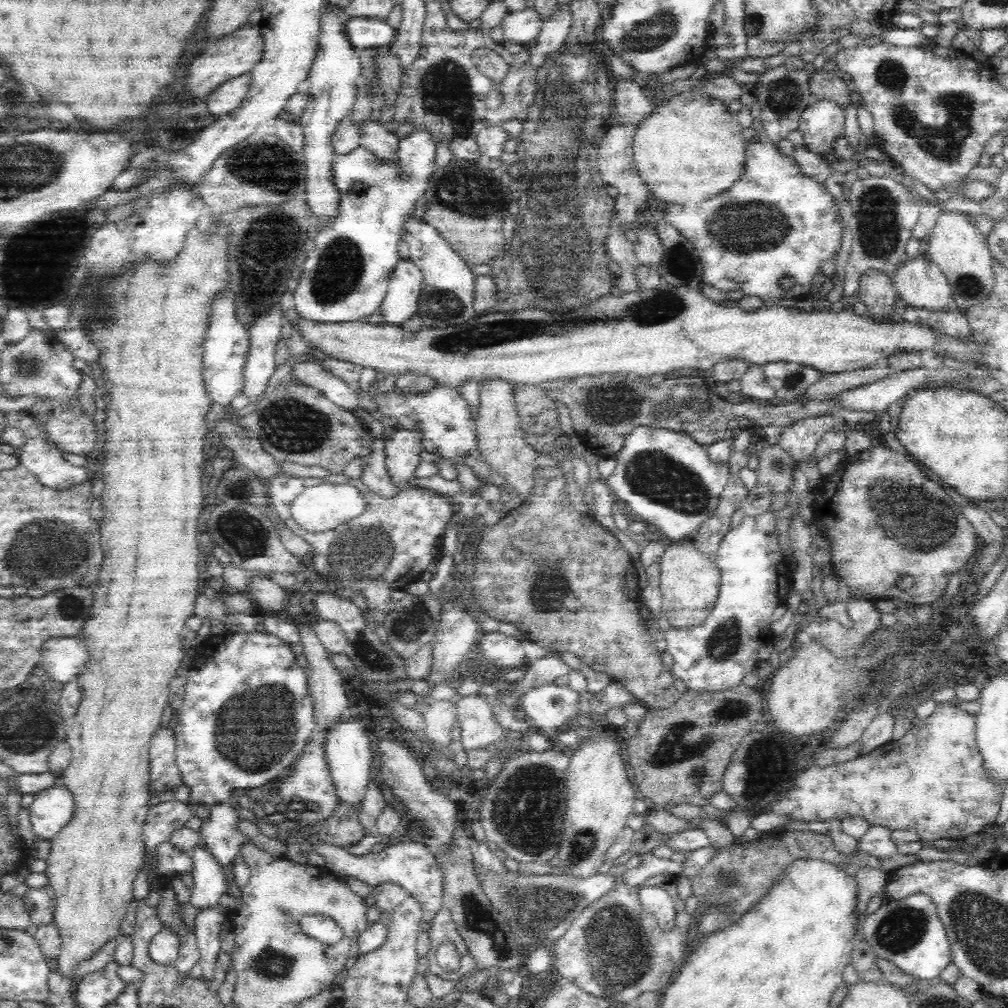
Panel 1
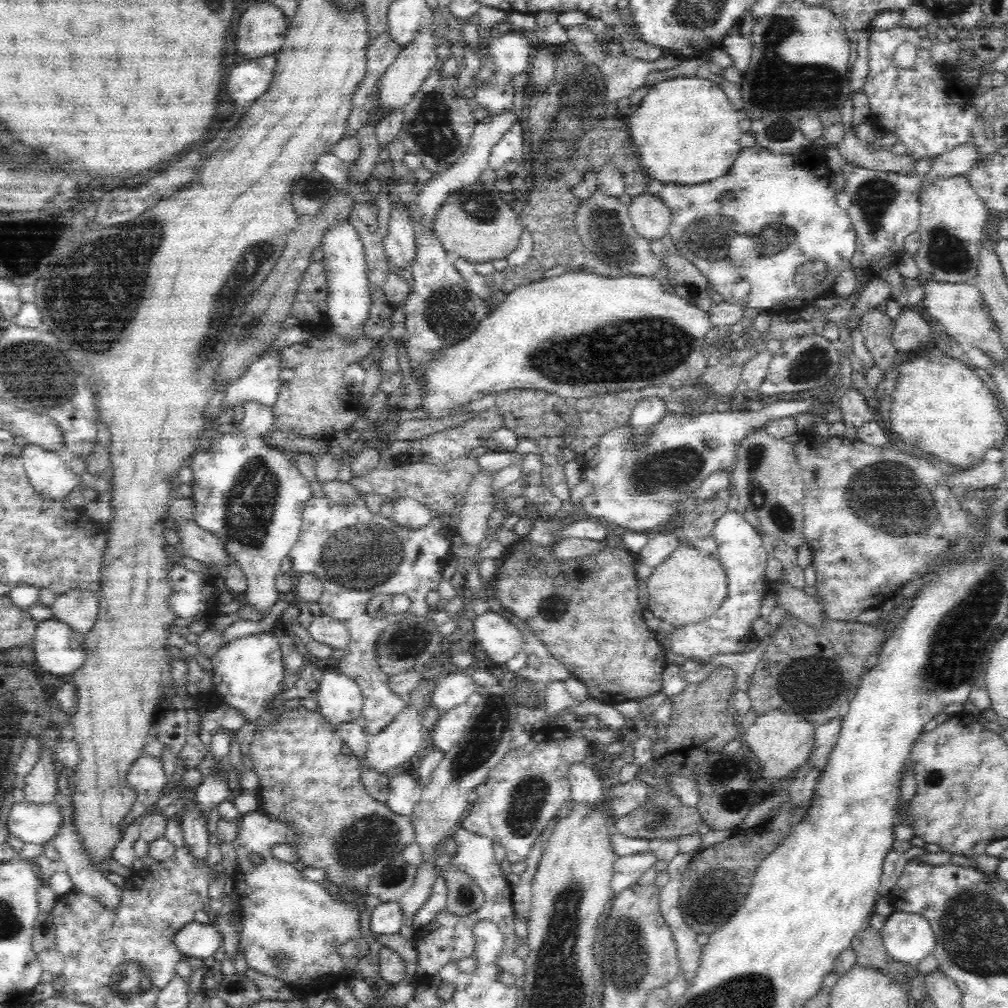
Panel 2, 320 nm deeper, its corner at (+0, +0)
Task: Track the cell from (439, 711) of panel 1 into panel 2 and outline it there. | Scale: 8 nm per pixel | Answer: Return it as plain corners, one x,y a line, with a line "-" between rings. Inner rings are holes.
458,669
441,678
430,696
431,705
439,712
451,709
475,693
477,684
474,682
472,671

